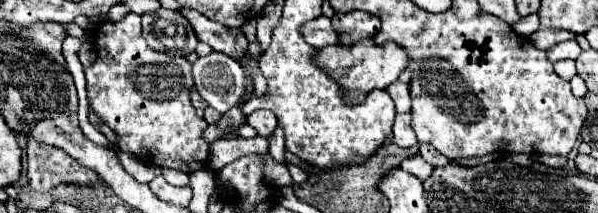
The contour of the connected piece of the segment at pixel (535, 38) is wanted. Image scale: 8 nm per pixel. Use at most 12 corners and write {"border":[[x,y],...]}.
{"border":[[539,28],[529,40],[533,46],[549,46],[571,40],[575,34],[563,30]]}

